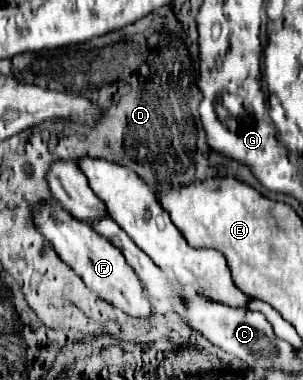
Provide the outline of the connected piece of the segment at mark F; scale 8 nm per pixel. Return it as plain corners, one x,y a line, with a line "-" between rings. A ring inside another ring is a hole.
52,201
52,205
36,205
32,221
36,221
36,229
40,229
40,235
46,237
50,245
54,245
56,255
68,267
72,267
78,277
82,277
90,291
104,297
130,317
148,317
152,313
152,303
148,297
144,297
142,285
132,267
126,263
120,249
116,249
108,239
92,231
90,225
84,225
84,221
76,221
76,217
72,217
66,209
60,209
58,201

